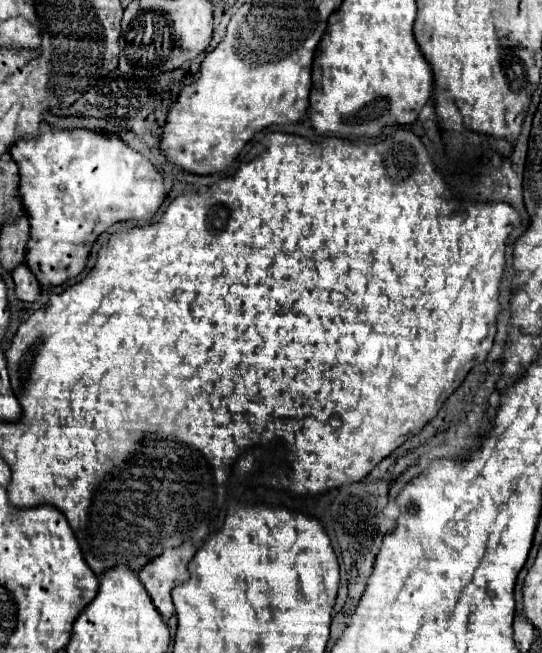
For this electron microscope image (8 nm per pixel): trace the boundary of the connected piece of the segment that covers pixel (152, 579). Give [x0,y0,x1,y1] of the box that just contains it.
[138,542,196,622]

